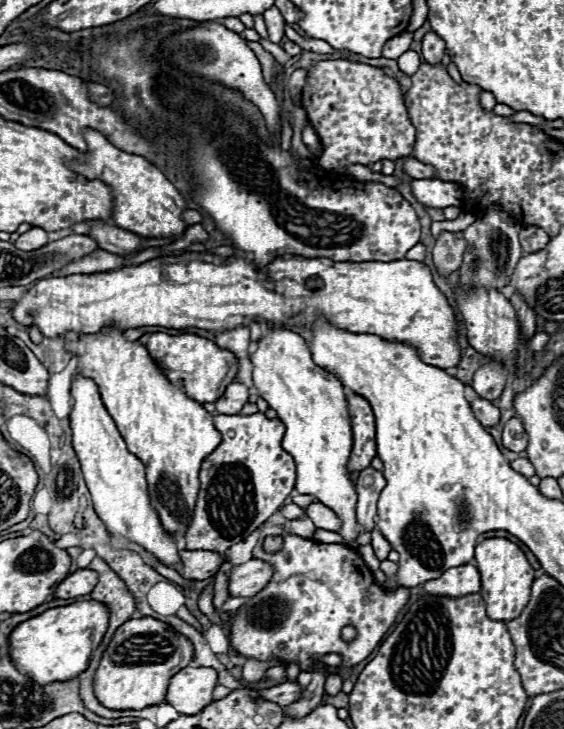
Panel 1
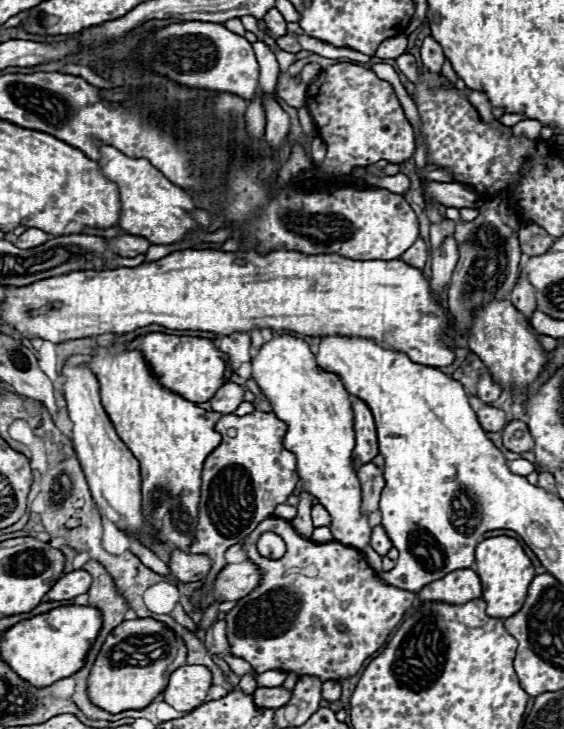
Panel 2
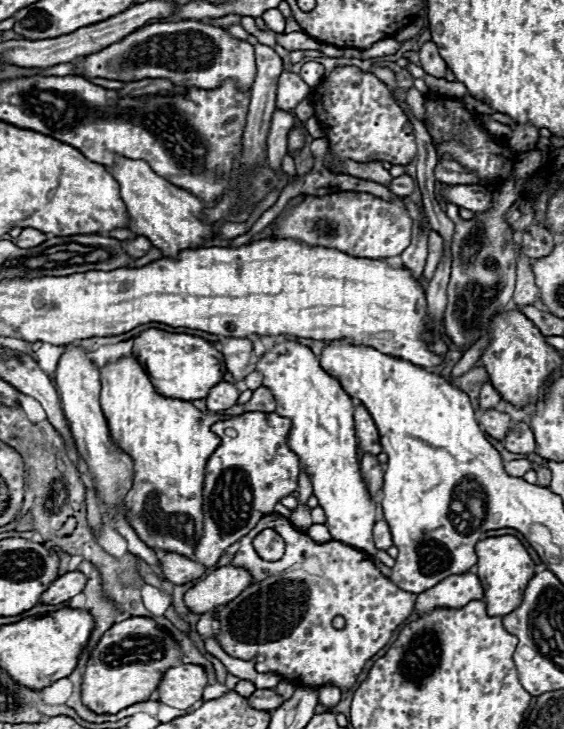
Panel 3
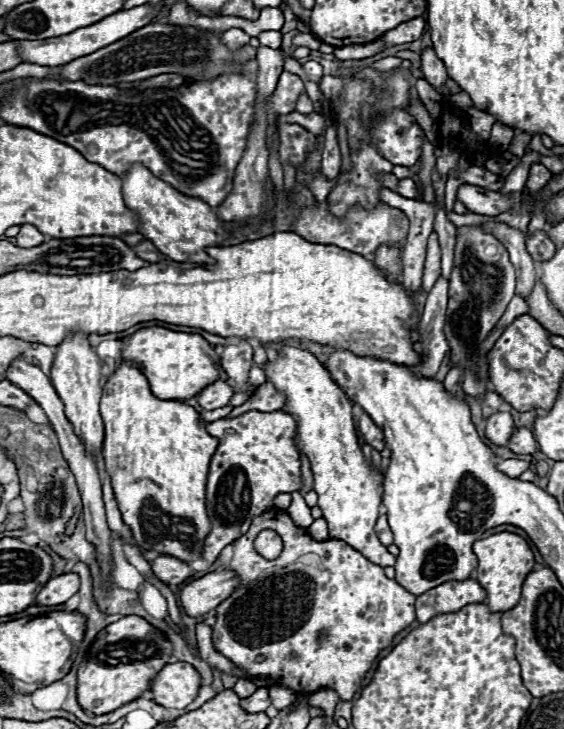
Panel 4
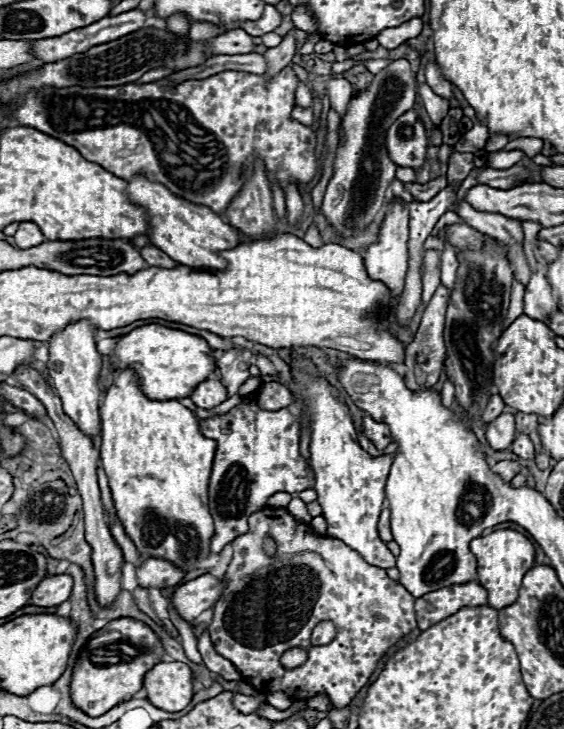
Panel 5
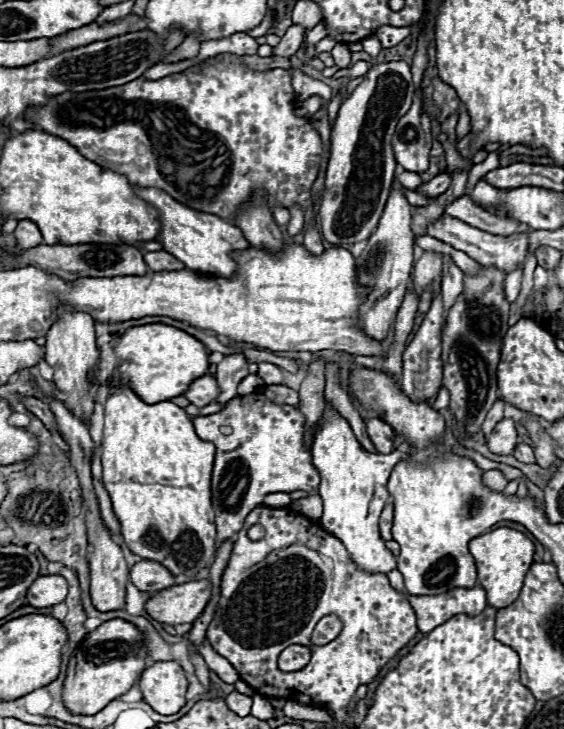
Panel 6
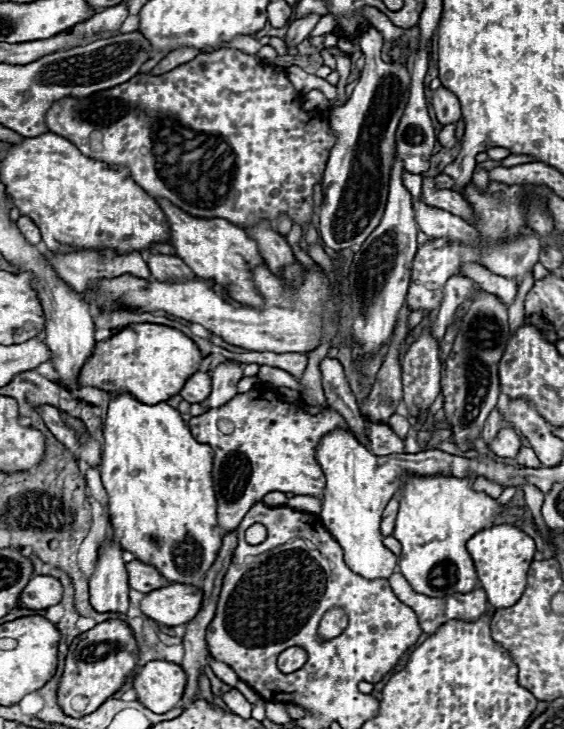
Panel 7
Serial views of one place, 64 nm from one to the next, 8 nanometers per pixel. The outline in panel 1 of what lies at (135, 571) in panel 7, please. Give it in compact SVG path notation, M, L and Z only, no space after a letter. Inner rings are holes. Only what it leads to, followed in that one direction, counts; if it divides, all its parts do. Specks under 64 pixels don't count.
M180 550L180 558L182 568L178 572L190 580L212 578L224 562L224 556L212 550Z

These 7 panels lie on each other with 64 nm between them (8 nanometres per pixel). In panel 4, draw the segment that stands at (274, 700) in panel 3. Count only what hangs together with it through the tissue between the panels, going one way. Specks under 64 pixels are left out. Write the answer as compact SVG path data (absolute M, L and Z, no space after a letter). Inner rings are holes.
M258 688L252 696L242 698L242 708L246 712L264 712L268 706L272 706L272 700L268 696L268 688Z

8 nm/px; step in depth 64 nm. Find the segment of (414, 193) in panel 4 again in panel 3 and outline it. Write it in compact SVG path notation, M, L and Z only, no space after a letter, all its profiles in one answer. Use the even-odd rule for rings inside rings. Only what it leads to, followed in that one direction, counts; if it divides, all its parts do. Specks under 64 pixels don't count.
M402 174L402 176L392 178L392 180L390 180L390 184L388 184L386 188L388 188L388 190L392 190L396 196L404 198L404 196L410 196L410 194L412 194L412 190L414 190L414 180L412 180L410 176Z

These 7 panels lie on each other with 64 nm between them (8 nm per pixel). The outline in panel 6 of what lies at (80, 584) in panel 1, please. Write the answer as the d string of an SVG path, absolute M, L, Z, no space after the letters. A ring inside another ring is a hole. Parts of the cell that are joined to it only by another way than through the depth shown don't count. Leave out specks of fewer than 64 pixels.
M40 576L26 594L26 604L34 608L50 608L64 602L68 582L64 576Z

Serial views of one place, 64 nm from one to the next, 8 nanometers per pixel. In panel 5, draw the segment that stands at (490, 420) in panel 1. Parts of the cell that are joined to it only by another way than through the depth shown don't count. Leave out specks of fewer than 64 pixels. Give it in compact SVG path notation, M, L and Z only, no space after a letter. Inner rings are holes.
M502 412L496 420L492 420L488 424L486 430L486 440L490 442L490 446L494 450L504 450L508 448L516 438L516 430L514 430L514 416Z

